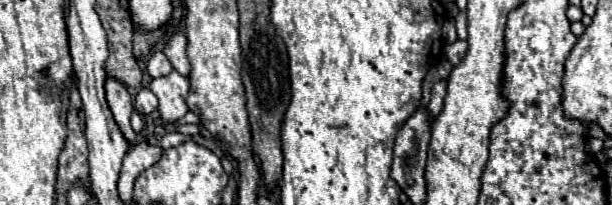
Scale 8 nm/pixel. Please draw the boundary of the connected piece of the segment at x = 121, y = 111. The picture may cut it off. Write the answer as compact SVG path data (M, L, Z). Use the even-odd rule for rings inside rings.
M107 77L107 81L105 81L105 95L107 95L109 109L113 111L113 117L115 117L117 125L119 125L119 129L123 131L125 139L131 145L135 145L135 131L129 125L129 115L133 111L133 105L131 105L131 95L129 95L127 87L121 81Z

